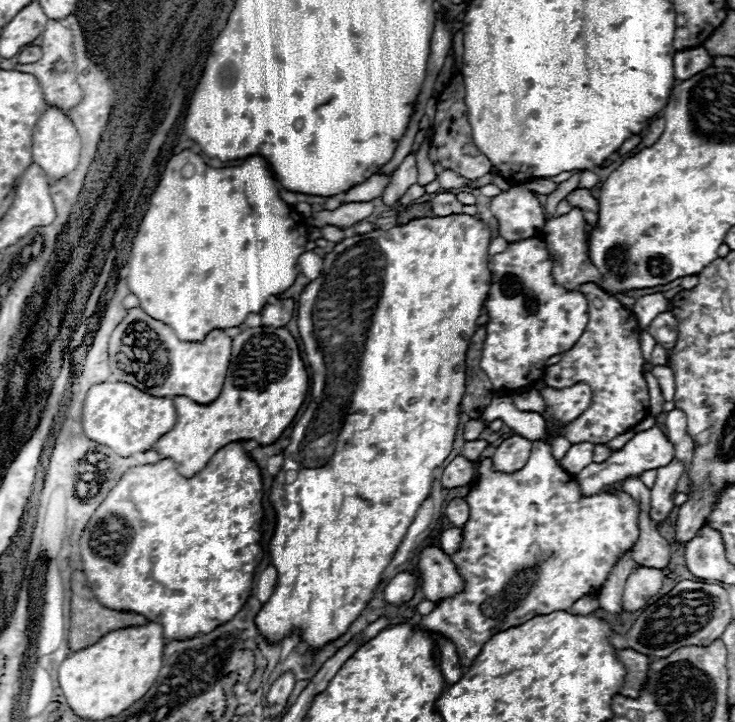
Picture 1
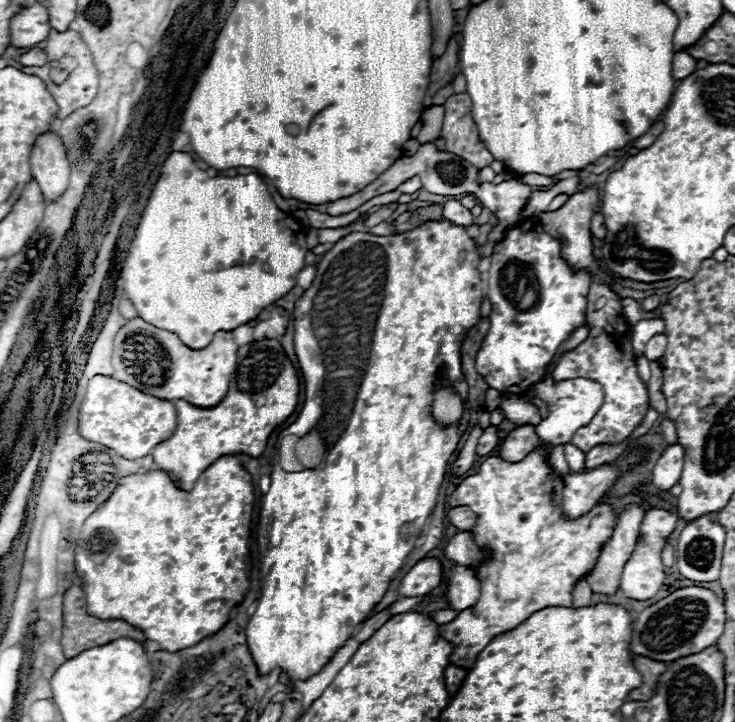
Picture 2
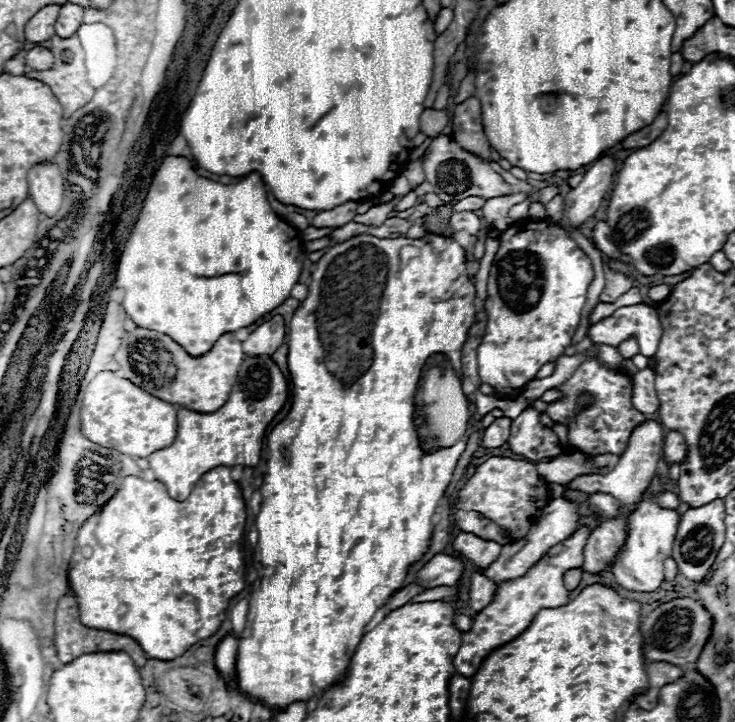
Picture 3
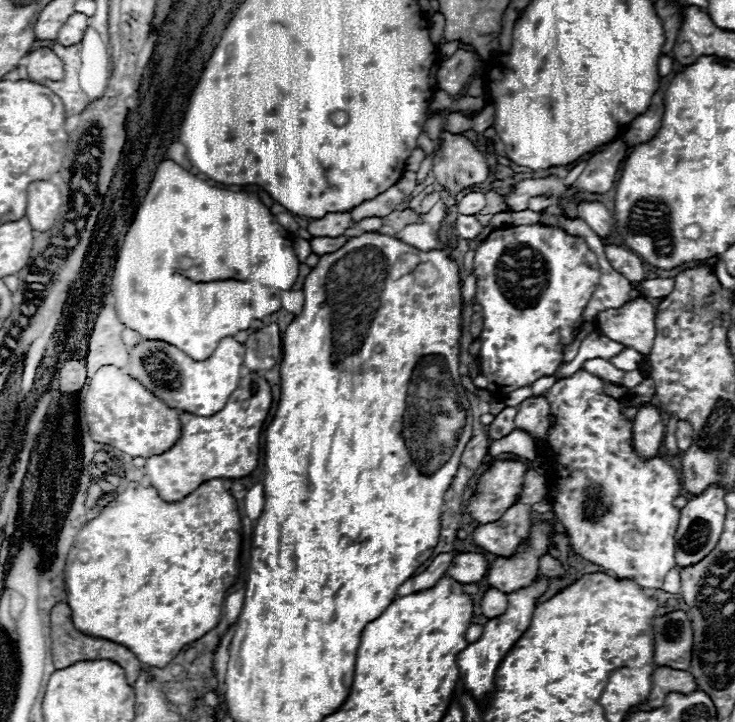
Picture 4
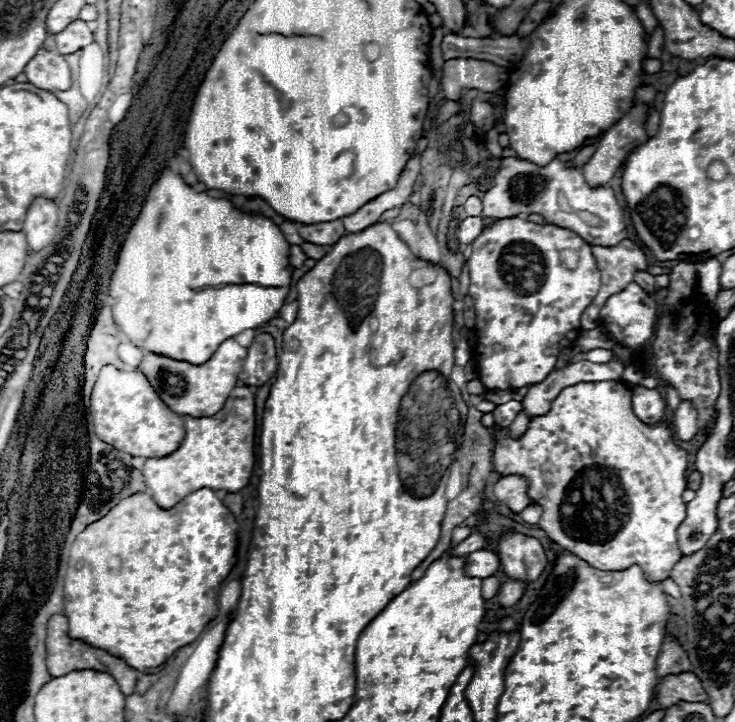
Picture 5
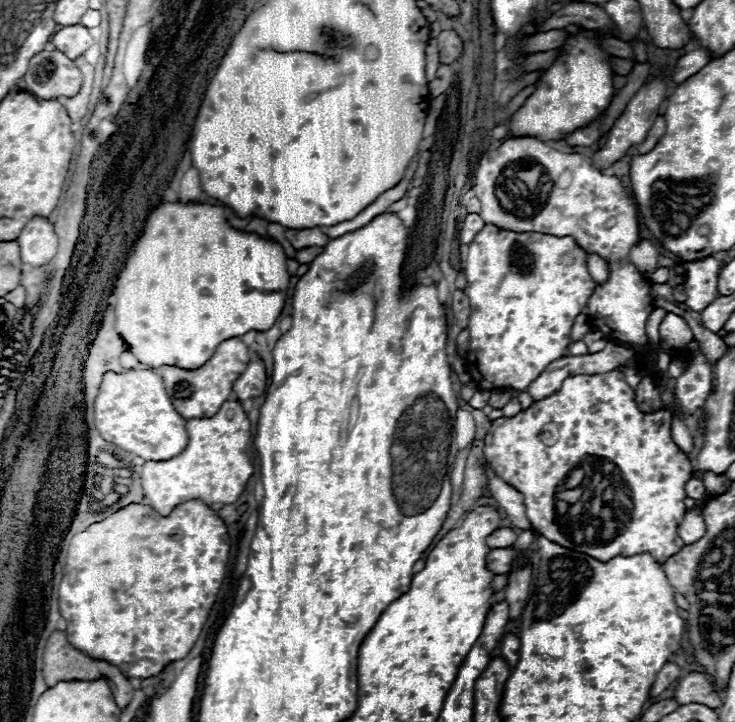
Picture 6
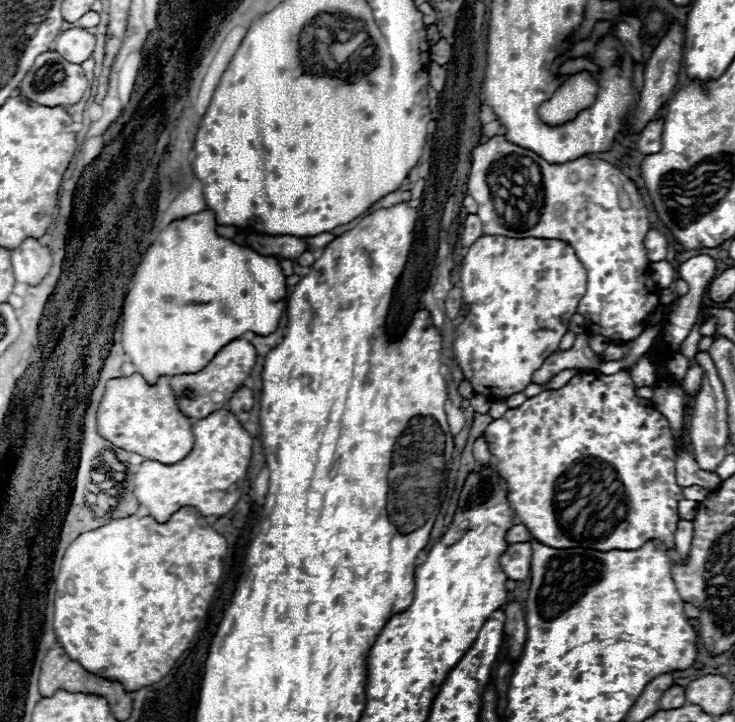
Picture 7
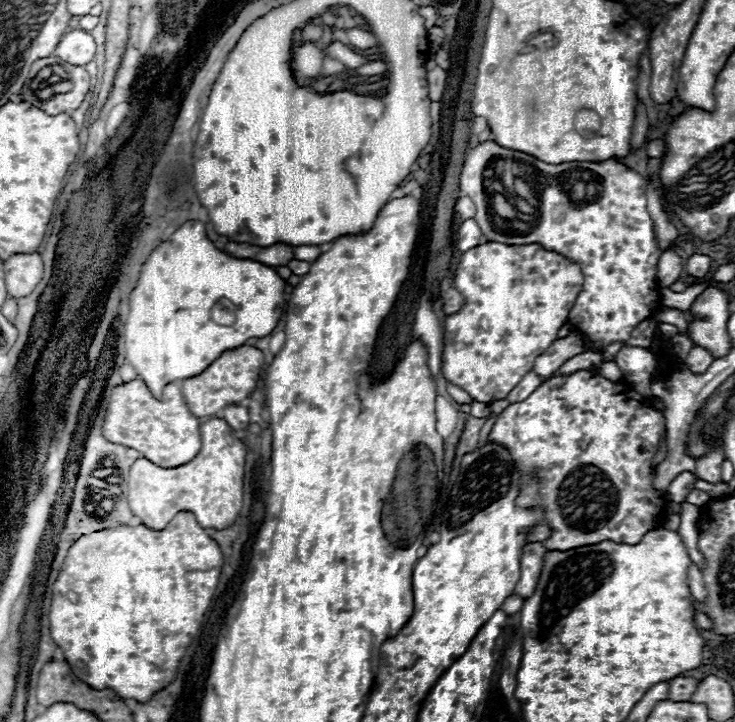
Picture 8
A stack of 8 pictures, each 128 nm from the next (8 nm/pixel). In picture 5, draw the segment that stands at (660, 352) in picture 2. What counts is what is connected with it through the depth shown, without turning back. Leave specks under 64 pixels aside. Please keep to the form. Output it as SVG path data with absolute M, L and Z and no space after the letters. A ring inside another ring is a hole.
M630 282L628 288L610 296L600 310L600 318L606 322L606 326L620 330L616 336L620 344L638 348L654 334L656 302L636 282Z

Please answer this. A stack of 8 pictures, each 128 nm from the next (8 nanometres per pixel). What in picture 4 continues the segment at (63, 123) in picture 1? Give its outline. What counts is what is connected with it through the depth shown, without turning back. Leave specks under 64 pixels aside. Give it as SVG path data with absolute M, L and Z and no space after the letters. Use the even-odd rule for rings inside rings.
M36 180L28 186L26 218L34 230L50 230L58 218L62 198L50 180Z

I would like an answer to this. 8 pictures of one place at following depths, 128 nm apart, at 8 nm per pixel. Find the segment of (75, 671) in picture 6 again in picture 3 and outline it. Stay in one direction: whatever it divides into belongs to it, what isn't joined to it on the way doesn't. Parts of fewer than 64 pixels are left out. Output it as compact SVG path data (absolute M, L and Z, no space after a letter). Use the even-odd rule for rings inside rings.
M66 594L58 600L58 606L56 606L56 634L54 634L54 646L56 646L56 652L58 652L58 658L60 662L68 664L70 660L82 656L82 654L90 654L90 652L110 652L110 650L126 650L130 652L132 660L142 668L148 660L146 652L140 648L140 644L136 640L132 640L130 636L126 634L114 634L114 632L108 632L108 630L96 630L96 628L88 628L84 626L80 620L78 620L78 612L76 612L76 596L74 594Z

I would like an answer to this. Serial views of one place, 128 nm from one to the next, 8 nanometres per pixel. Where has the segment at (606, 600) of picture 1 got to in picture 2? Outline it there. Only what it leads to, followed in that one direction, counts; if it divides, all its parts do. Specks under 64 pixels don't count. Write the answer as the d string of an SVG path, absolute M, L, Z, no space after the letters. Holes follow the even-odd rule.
M630 504L620 510L620 522L614 528L612 538L604 544L594 570L586 576L586 582L596 594L614 596L618 592L620 576L624 564L630 560L634 552L636 536L640 532L642 520L644 520L644 512L640 510L638 504Z

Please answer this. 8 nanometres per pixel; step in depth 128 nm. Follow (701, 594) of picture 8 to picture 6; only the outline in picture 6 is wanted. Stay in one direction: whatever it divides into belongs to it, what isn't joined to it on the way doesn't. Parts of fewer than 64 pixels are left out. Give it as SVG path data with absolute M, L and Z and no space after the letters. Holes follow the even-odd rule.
M706 490L704 496L696 502L696 506L684 514L684 520L678 528L678 534L680 534L684 544L694 544L696 540L700 540L706 534L706 522L702 516L702 506L706 504L708 498L710 498L710 492Z

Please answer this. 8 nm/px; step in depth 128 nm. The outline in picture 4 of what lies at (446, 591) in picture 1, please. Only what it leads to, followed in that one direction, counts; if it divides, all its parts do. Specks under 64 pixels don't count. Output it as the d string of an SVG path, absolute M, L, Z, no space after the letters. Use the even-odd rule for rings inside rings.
M496 588L484 590L484 594L480 598L480 610L486 618L500 616L506 610L506 594L496 590Z

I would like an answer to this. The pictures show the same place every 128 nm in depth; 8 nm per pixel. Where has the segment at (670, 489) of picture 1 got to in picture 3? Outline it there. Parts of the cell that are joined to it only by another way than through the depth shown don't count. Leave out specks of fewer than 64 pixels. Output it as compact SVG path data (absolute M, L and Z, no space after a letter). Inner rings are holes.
M668 432L666 434L666 440L664 440L664 460L668 464L674 464L674 462L682 462L686 458L686 442L684 442L684 436L680 432Z

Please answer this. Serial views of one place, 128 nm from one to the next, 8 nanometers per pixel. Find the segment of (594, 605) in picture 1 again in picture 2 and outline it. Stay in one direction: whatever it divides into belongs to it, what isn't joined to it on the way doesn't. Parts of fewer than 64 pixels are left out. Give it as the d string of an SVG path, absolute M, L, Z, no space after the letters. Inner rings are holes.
M580 580L580 582L574 586L572 596L574 596L574 606L576 606L576 608L590 606L590 602L592 602L592 590L590 590L588 582L586 582L586 580Z

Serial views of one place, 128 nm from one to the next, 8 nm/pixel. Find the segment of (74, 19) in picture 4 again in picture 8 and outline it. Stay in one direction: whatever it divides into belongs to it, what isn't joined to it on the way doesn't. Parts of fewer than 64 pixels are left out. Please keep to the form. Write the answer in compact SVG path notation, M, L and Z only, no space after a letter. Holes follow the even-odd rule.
M70 30L68 34L62 36L62 40L58 42L54 54L62 60L66 60L68 64L74 66L84 66L94 58L96 52L96 42L90 34L86 34L84 30Z

